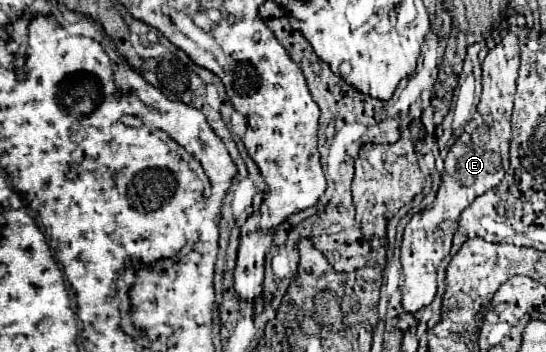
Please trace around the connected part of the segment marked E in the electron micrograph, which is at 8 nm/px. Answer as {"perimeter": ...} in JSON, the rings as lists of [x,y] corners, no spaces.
{"perimeter":[[[508,32],[500,44],[496,44],[482,62],[482,96],[474,118],[466,124],[462,136],[450,148],[444,164],[442,184],[430,210],[414,214],[404,230],[402,240],[402,308],[406,312],[418,312],[428,306],[436,296],[436,268],[450,252],[452,236],[458,228],[458,218],[476,196],[498,186],[504,178],[504,156],[510,148],[510,112],[516,92],[520,64],[520,44],[514,32]]]}

